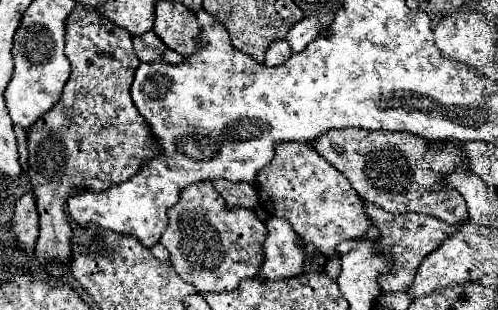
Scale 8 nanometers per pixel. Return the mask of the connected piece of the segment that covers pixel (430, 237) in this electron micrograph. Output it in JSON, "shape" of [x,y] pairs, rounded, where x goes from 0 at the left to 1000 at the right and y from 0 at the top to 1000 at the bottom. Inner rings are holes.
{"shape":[[[733,652],[733,677],[749,716],[749,729],[757,729],[765,742],[765,761],[761,761],[761,794],[765,800],[781,800],[789,813],[789,839],[793,839],[793,858],[789,858],[789,877],[781,890],[765,890],[761,897],[761,923],[769,942],[777,935],[789,935],[789,942],[813,942],[821,929],[821,916],[829,910],[829,890],[833,890],[833,871],[841,858],[841,845],[865,819],[873,800],[886,794],[886,781],[894,768],[902,768],[910,748],[918,748],[918,729],[906,729],[882,703],[865,703],[857,690],[781,690],[741,652]]]}

